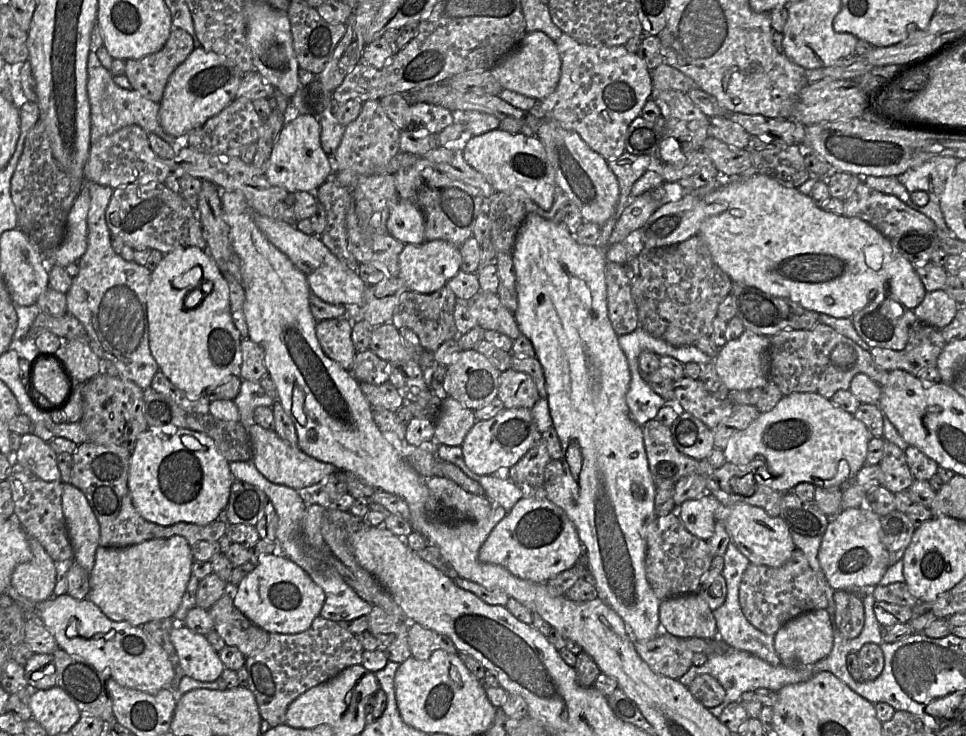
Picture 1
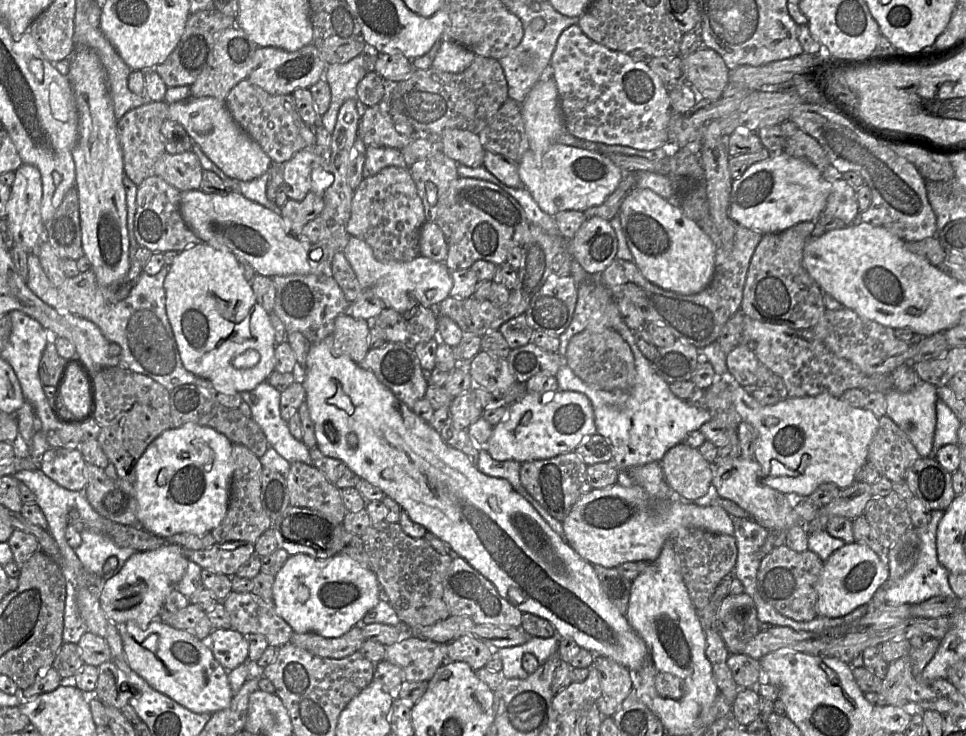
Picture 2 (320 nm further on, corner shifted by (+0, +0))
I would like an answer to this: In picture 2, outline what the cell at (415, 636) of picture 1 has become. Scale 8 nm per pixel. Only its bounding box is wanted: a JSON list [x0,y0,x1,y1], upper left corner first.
[447,636,492,671]

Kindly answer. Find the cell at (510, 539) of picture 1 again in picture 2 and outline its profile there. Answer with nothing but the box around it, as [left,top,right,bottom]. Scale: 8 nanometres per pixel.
[563,484,733,568]

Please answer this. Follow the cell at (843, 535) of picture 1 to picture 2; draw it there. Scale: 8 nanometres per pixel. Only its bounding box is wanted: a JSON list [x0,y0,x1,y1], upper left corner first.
[815,541,888,618]

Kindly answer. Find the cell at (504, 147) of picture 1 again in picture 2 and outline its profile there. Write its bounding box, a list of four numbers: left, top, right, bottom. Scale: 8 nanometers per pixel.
[517,142,623,216]

